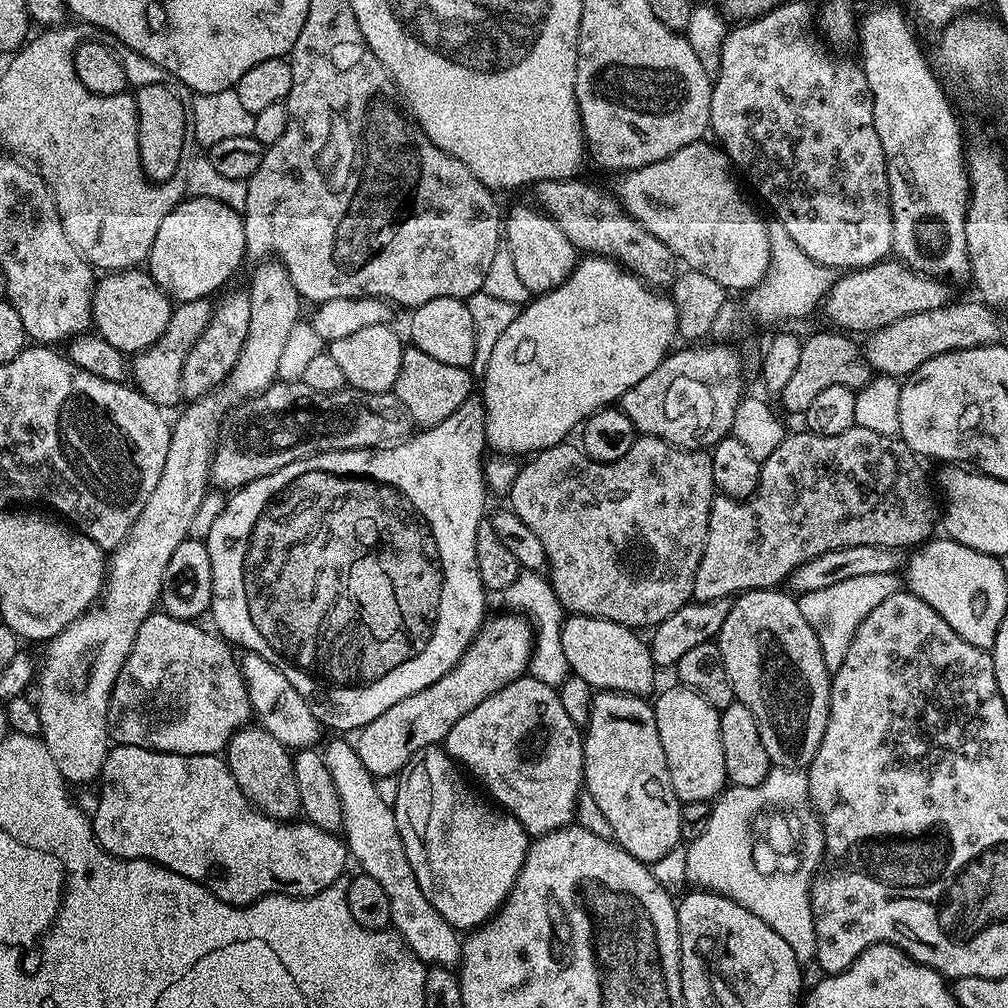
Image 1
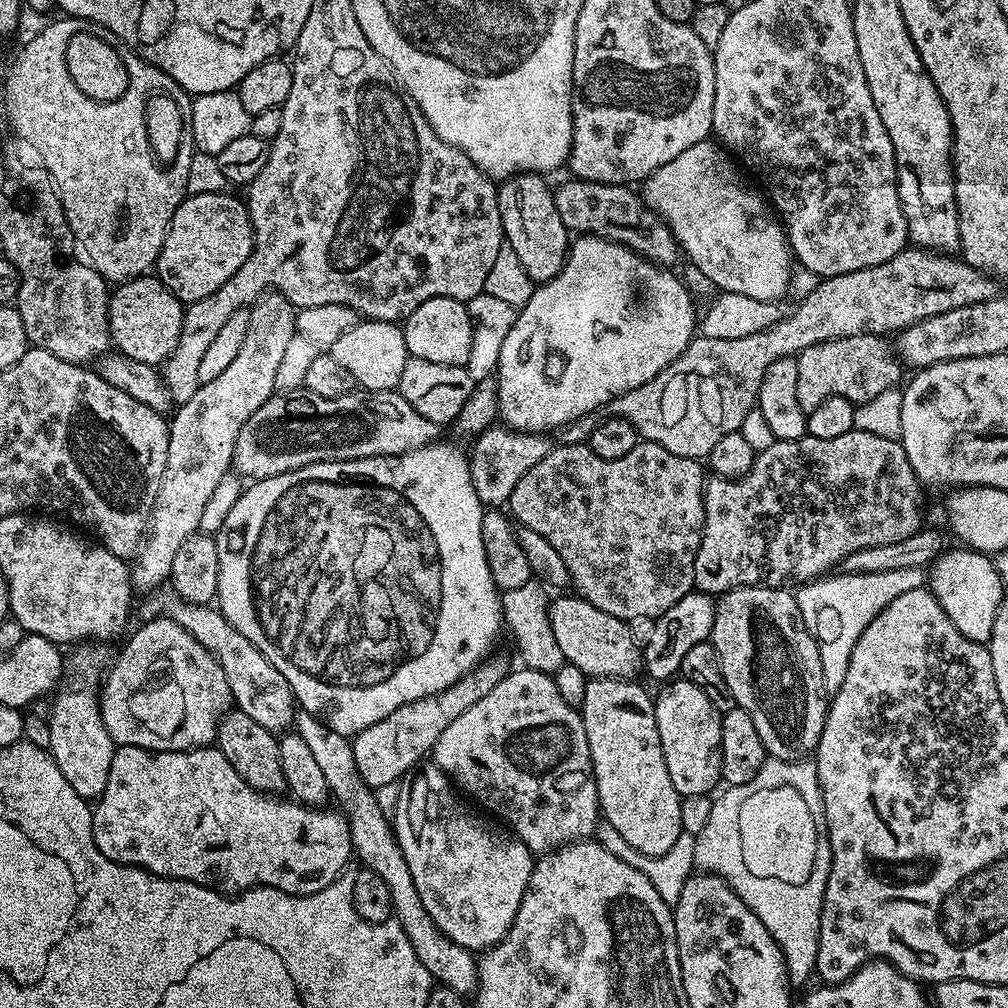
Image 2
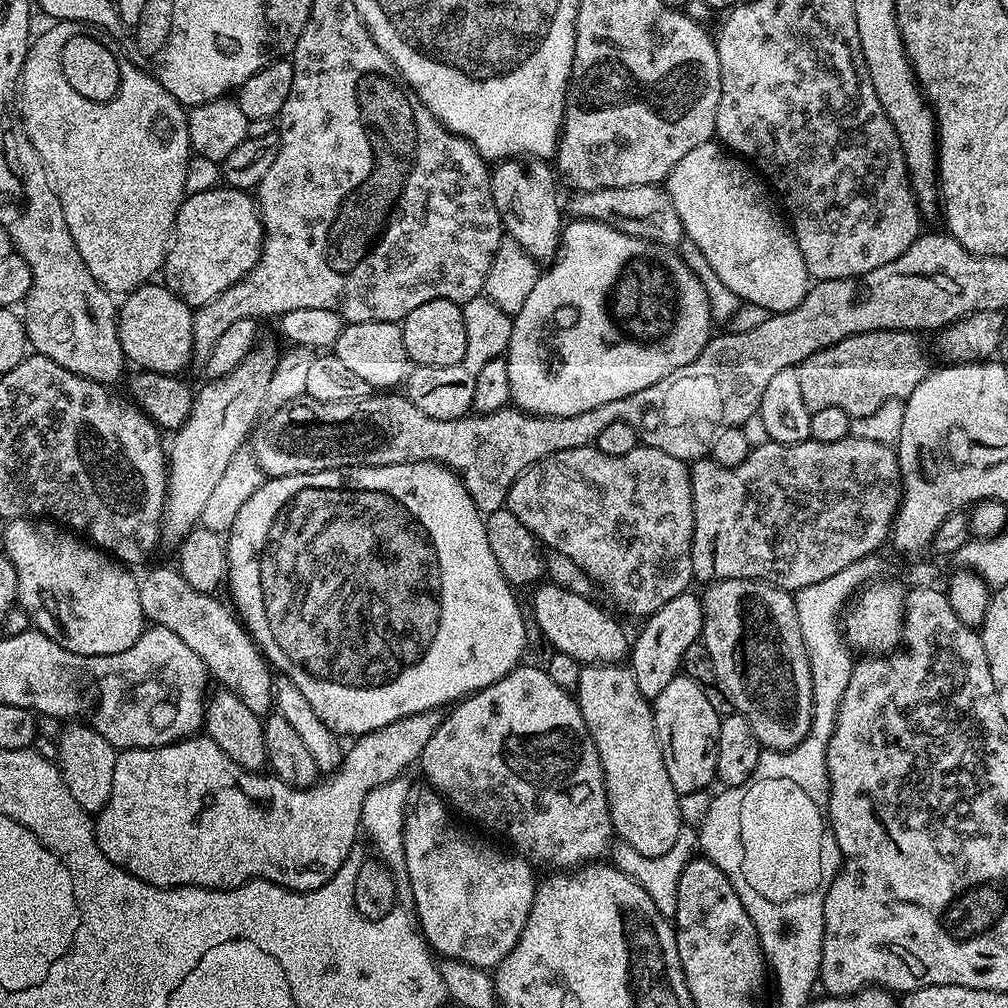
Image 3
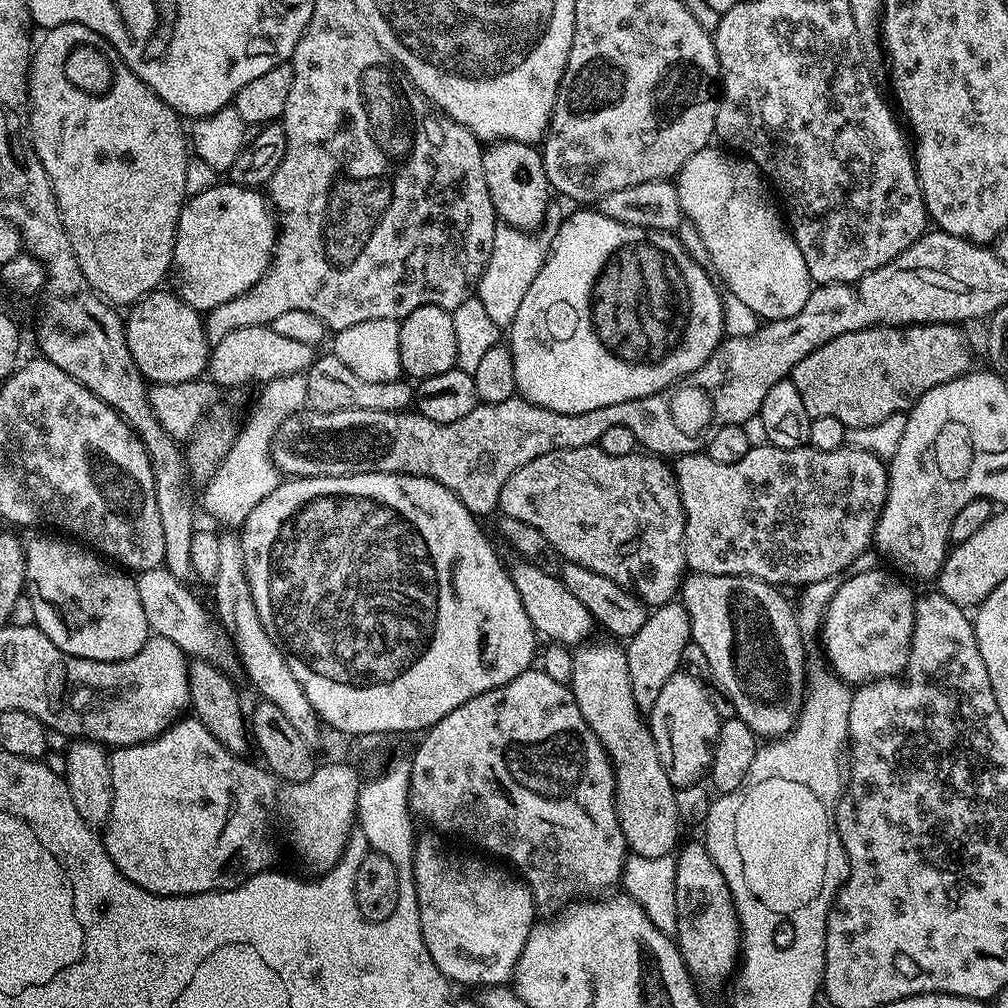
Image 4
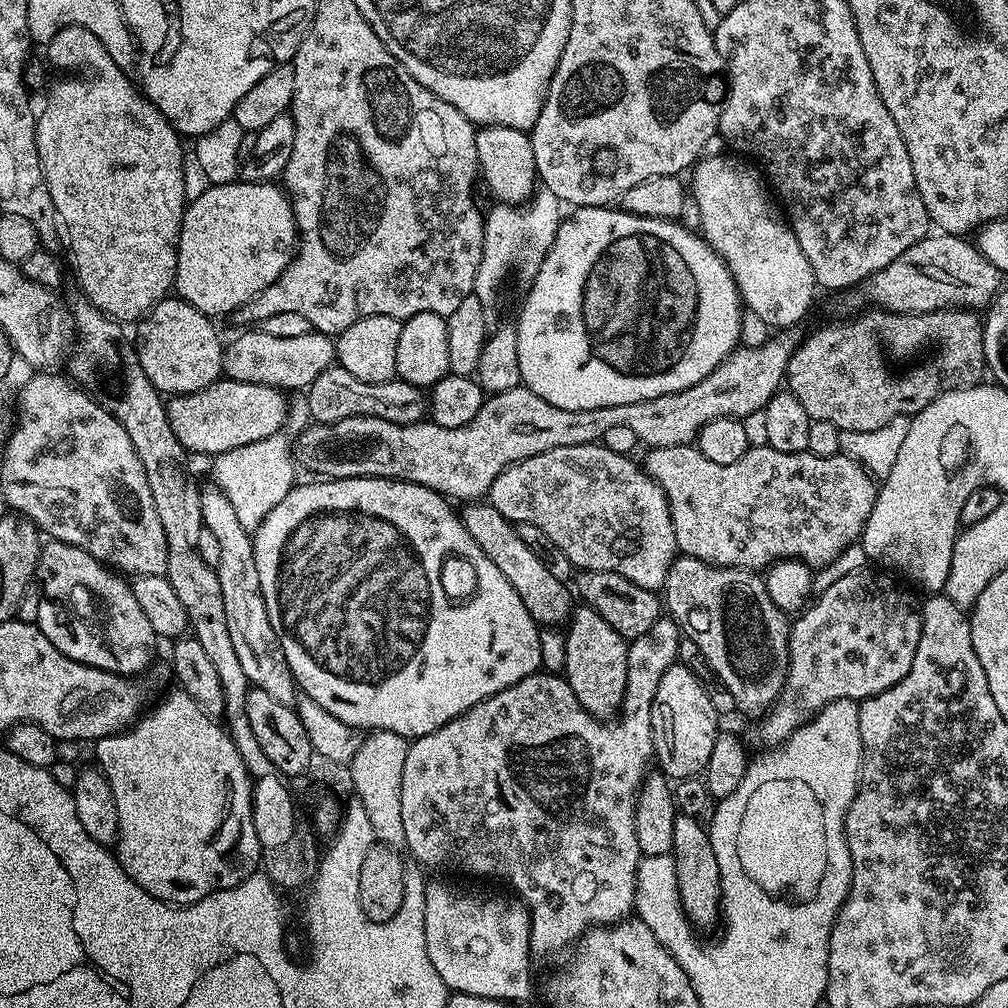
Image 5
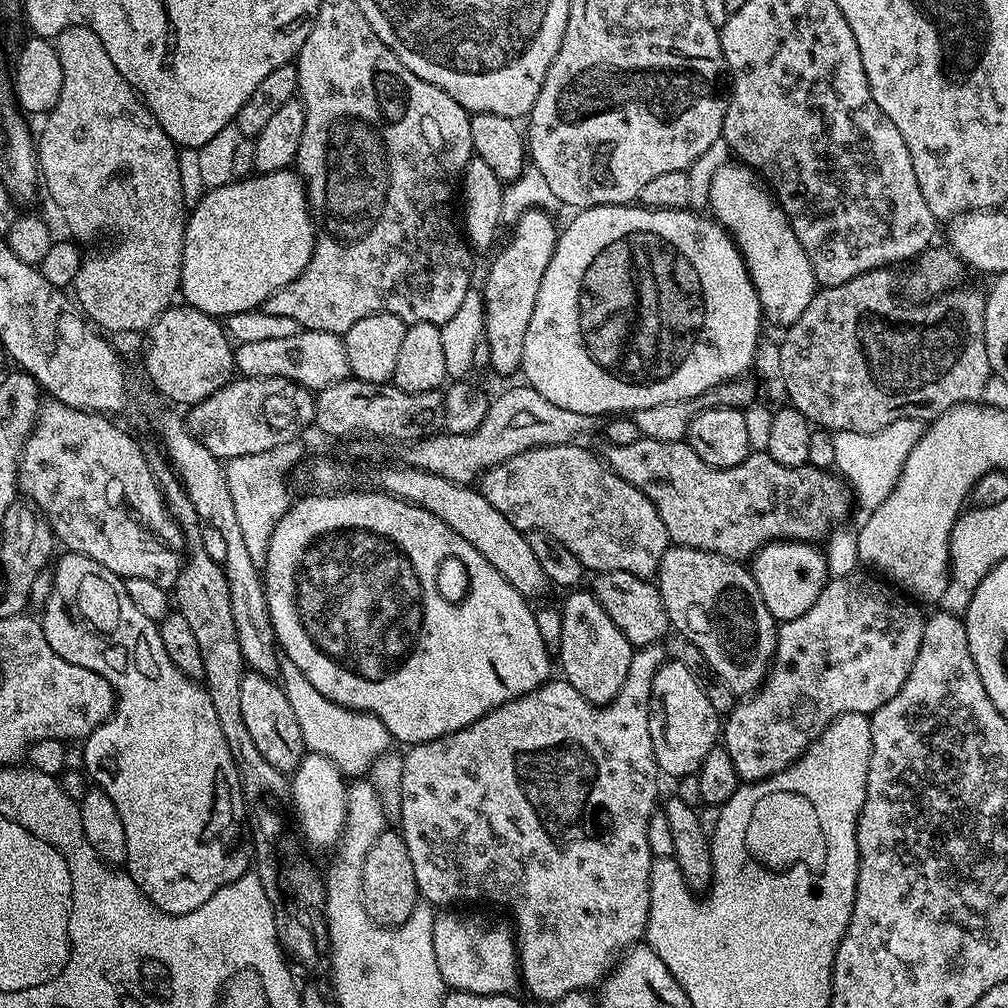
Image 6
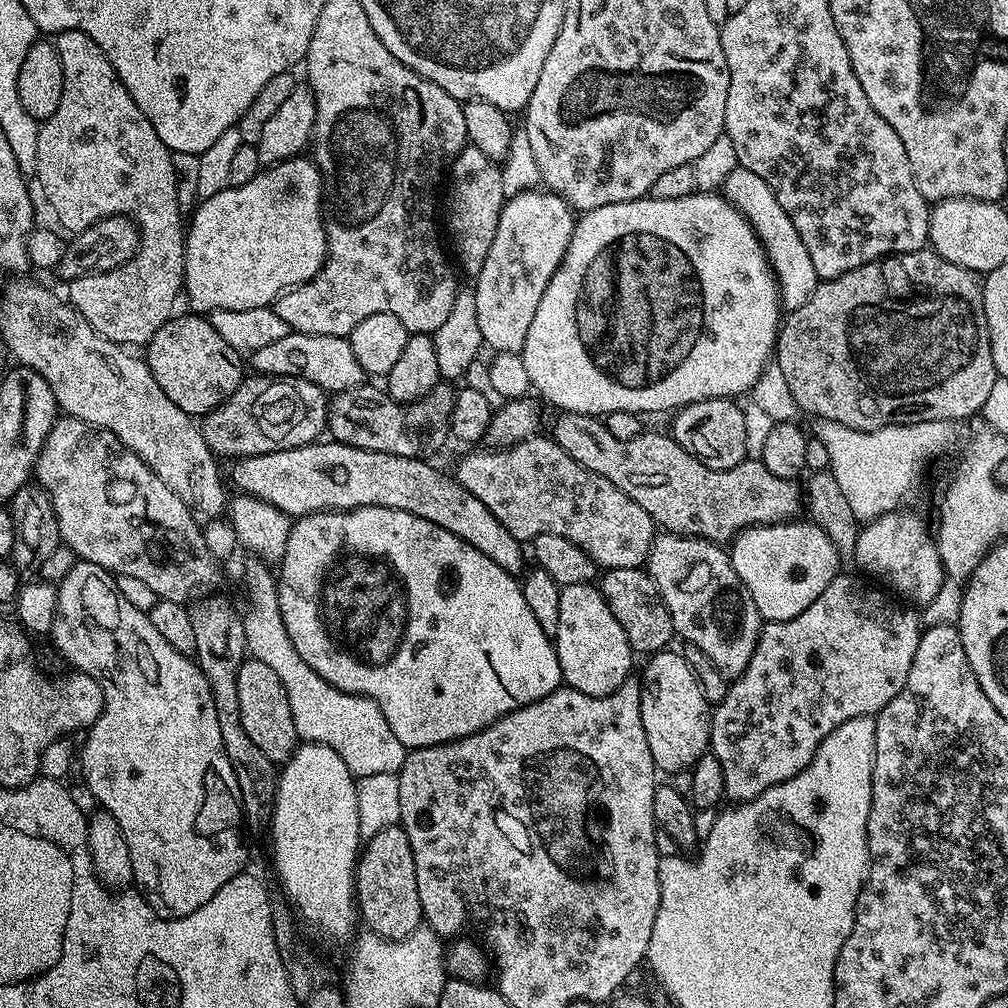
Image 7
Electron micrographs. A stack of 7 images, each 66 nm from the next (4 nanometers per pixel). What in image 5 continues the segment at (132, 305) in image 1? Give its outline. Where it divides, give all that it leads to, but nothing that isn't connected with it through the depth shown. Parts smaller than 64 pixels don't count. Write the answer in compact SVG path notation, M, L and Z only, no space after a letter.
M165 298L159 300L151 310L139 321L140 344L138 343L138 355L142 370L146 370L146 378L156 387L161 394L169 397L185 396L191 392L202 390L210 386L214 381L221 379L224 371L225 345L220 344L220 336L210 317L199 312L194 306L190 306L179 298Z

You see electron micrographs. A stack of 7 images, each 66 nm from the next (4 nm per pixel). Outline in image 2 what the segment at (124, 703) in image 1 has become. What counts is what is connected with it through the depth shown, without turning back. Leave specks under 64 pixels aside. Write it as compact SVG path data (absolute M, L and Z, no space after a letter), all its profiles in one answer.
M164 616L145 619L145 624L133 634L127 637L128 645L120 652L120 657L115 657L114 663L107 669L106 675L102 680L102 687L98 693L100 698L100 713L102 714L102 722L106 726L106 730L110 734L110 738L117 746L126 748L149 748L152 752L188 752L191 748L207 748L215 745L216 731L220 725L220 720L233 707L232 691L226 682L226 674L222 670L222 666L217 662L216 657L210 654L210 650L206 650L206 646L202 646L202 642L198 642L186 630L182 630L182 626L178 626L178 622L168 620Z

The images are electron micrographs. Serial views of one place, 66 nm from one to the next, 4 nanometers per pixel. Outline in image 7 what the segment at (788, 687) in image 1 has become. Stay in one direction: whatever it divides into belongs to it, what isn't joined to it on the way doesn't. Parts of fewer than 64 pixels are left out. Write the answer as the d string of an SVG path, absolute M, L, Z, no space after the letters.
M657 535L648 551L646 571L656 582L656 589L670 610L675 635L681 641L698 646L722 675L735 678L744 673L760 637L762 619L750 591L735 573L729 553L719 543L699 540L696 536Z

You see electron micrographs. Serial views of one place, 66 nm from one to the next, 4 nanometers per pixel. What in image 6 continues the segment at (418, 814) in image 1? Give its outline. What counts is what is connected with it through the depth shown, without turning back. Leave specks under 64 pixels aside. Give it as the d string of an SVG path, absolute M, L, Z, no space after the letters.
M444 910L432 922L434 938L434 958L438 958L438 971L442 973L445 985L457 992L470 994L490 994L491 996L507 996L521 987L520 961L516 958L516 942L511 927L504 924L483 924L472 916L459 916L456 910Z

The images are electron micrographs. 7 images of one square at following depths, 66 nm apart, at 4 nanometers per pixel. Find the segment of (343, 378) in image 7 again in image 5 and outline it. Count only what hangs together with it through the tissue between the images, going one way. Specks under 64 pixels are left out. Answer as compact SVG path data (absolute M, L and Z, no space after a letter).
M244 330L240 337L224 350L223 375L238 382L265 384L271 388L307 390L336 360L336 346L331 335L310 330L298 338L274 338L259 330Z

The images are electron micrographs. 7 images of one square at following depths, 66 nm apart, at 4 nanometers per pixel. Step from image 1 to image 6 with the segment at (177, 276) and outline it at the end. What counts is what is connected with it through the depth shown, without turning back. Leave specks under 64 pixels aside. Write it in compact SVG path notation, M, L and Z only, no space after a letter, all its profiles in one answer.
M295 171L265 172L263 174L252 174L249 180L240 179L233 179L231 184L223 184L220 188L205 191L203 198L187 213L184 225L179 295L182 297L183 303L188 304L192 308L202 310L208 316L217 318L227 318L234 314L257 311L274 293L285 288L290 282L294 282L294 278L298 278L298 274L302 274L302 270L306 270L316 245L316 233L318 230L316 226L312 226L314 212L313 209L308 207L308 196L304 192L303 179Z

